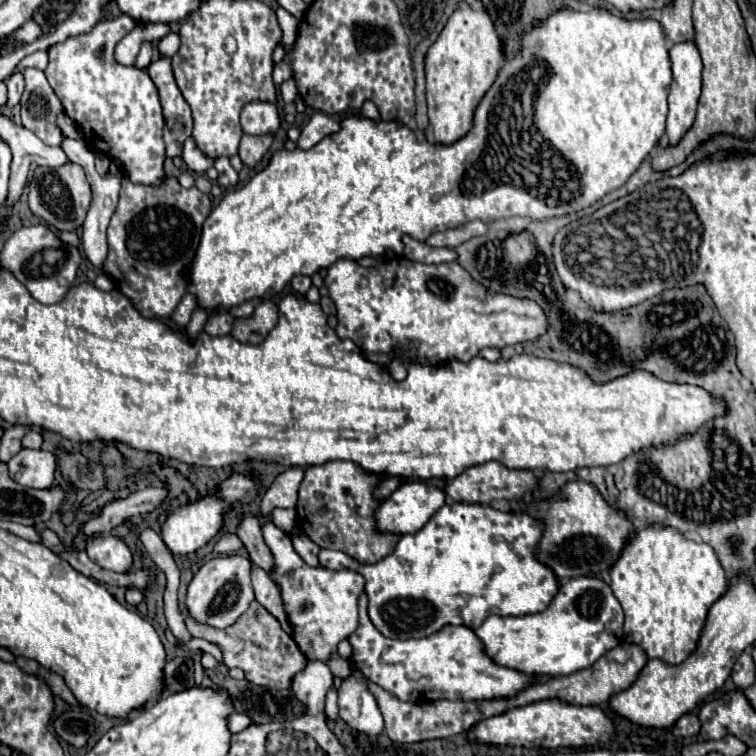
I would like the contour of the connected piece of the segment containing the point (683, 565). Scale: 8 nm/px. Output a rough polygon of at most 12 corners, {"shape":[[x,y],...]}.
{"shape":[[636,532],[612,566],[626,640],[670,666],[730,586],[708,544]]}

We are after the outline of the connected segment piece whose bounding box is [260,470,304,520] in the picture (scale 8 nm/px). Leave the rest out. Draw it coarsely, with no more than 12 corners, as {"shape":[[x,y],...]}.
{"shape":[[288,470],[264,492],[260,514],[294,508],[302,470]]}

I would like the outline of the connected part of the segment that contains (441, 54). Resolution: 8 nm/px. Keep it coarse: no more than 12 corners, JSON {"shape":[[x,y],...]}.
{"shape":[[460,4],[426,54],[434,144],[472,130],[504,54]]}

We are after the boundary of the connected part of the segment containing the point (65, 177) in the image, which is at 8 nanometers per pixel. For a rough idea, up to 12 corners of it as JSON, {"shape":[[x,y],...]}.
{"shape":[[78,164],[34,168],[30,212],[80,232],[92,190]]}

